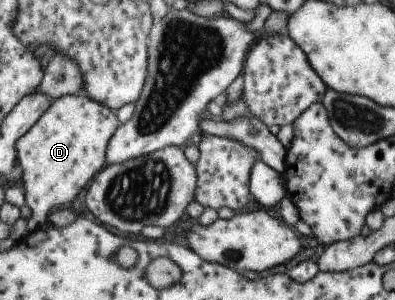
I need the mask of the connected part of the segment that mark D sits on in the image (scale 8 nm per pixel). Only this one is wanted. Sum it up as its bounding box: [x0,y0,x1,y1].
[16,93,119,224]

